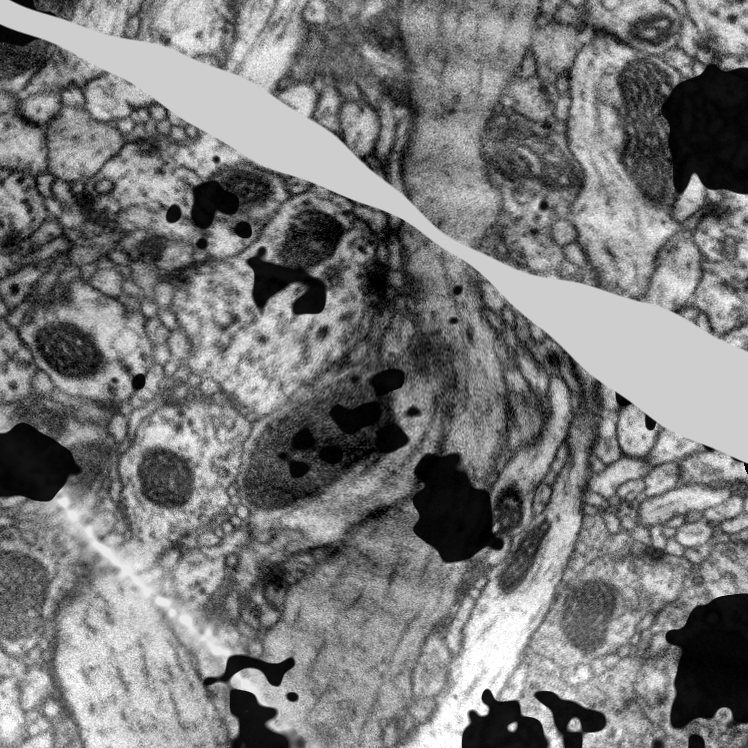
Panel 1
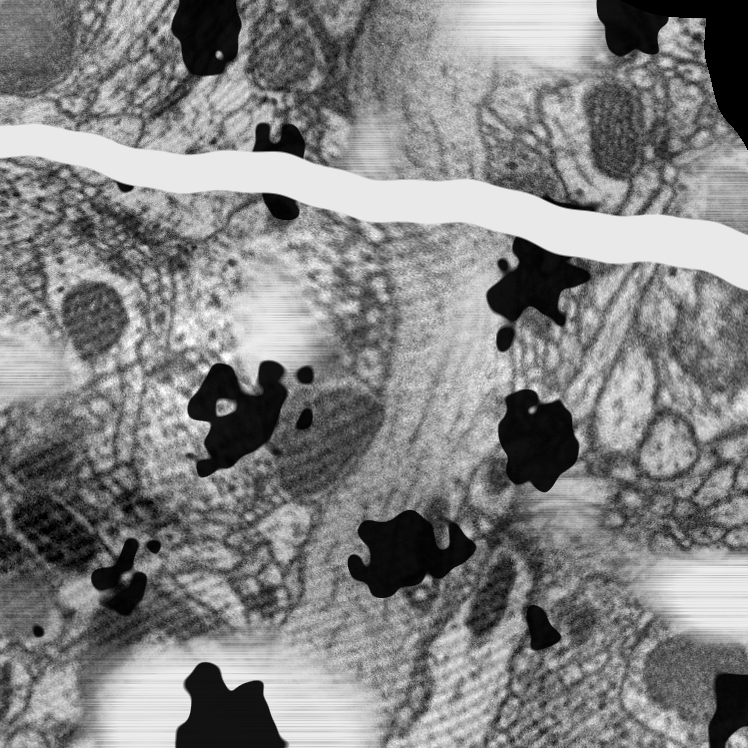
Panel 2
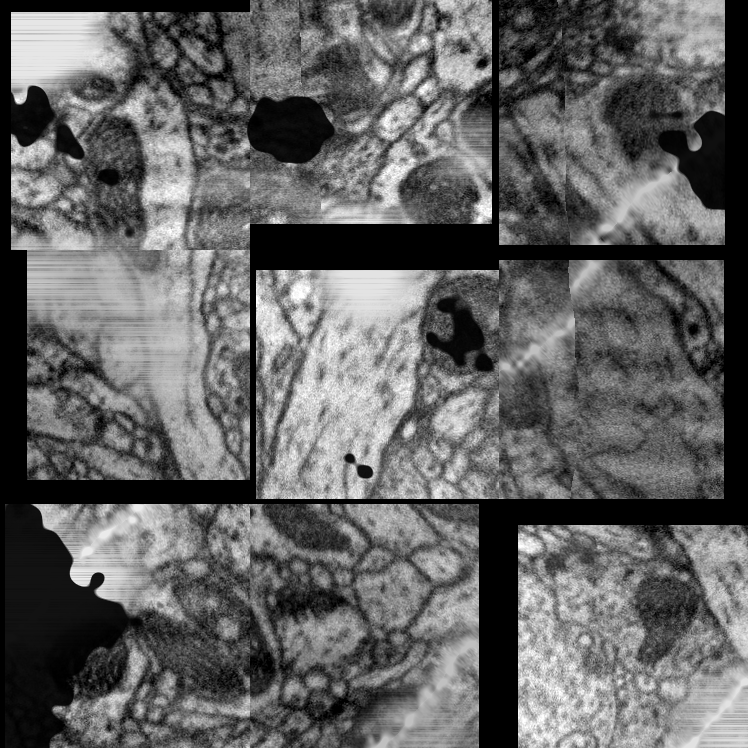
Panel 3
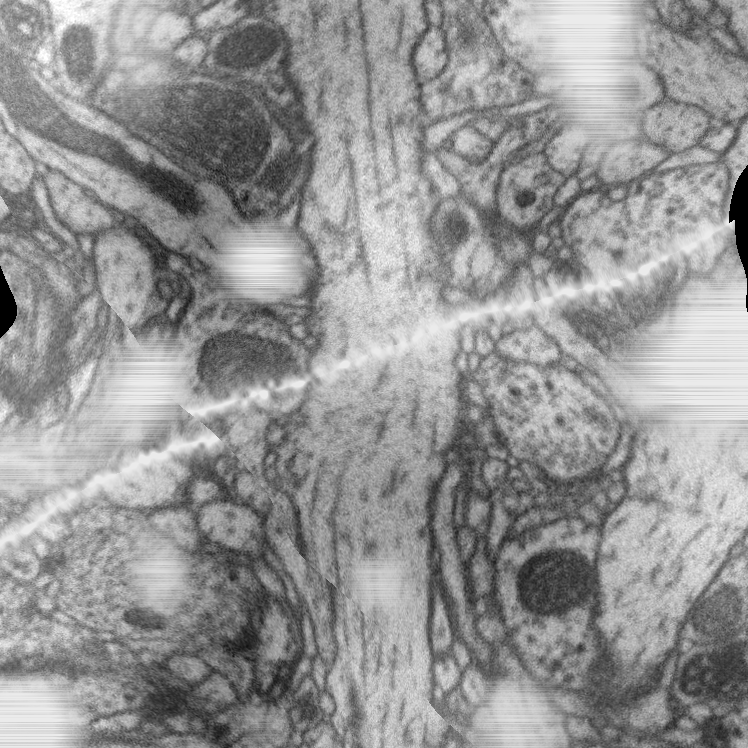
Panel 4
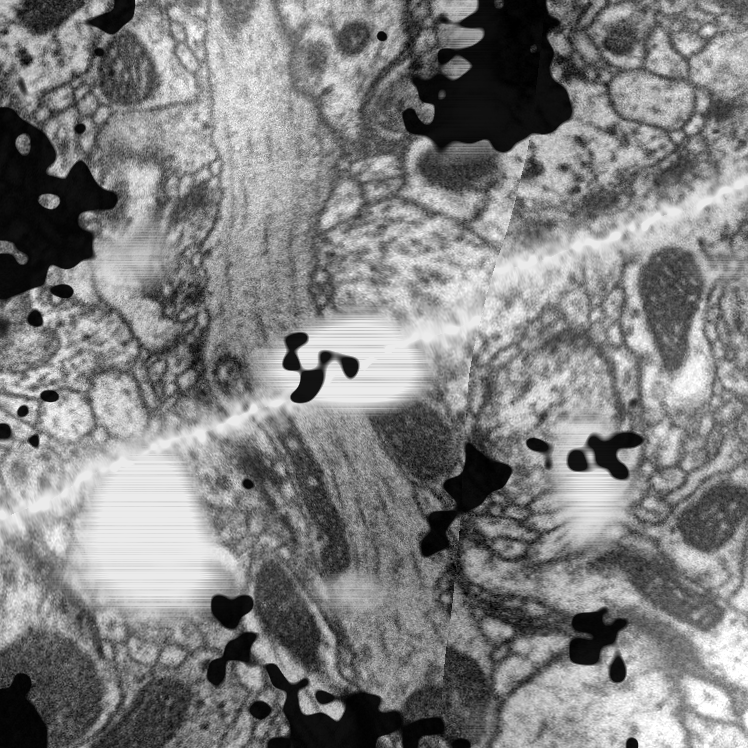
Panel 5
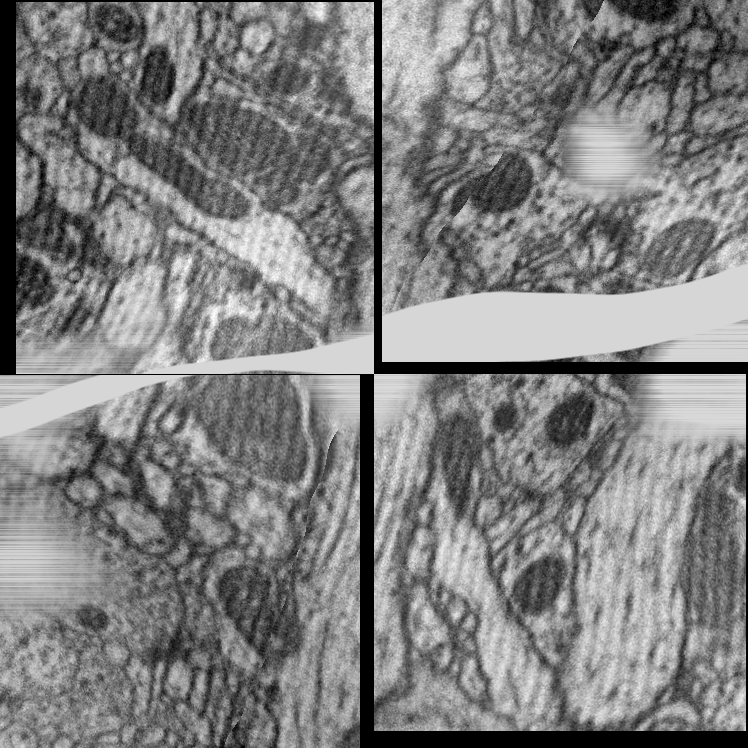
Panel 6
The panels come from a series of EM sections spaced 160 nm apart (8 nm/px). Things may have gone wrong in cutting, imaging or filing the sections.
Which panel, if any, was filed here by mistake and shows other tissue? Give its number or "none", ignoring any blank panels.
none

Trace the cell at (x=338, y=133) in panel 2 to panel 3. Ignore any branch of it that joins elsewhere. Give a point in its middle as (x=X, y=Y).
(x=397, y=118)

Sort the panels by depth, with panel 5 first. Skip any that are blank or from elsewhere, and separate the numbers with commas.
5, 2, 1, 3, 6, 4

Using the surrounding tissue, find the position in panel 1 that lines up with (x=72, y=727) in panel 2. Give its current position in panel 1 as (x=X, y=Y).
(x=57, y=703)

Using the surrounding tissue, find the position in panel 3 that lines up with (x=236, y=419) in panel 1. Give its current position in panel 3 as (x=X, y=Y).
(x=714, y=92)

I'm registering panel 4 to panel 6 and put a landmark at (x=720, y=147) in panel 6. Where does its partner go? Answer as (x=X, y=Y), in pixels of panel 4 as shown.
(x=651, y=185)

